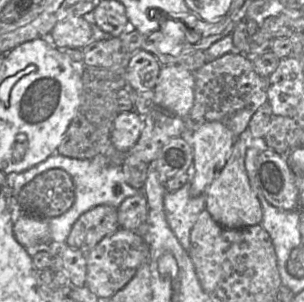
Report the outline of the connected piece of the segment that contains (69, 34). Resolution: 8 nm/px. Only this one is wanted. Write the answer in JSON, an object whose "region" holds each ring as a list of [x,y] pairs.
{"region":[[[66,16],[57,21],[51,36],[58,49],[84,50],[92,41],[92,25],[84,16]]]}

